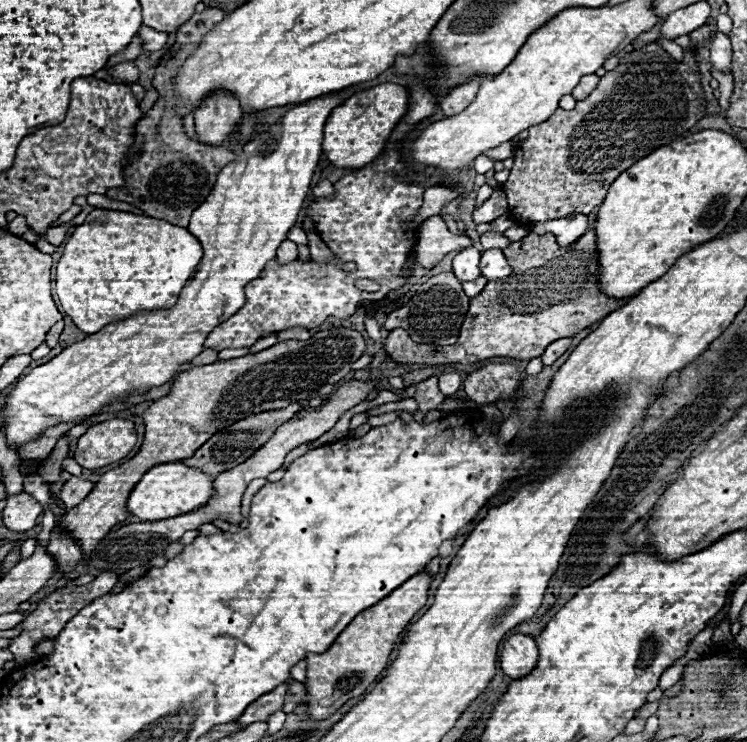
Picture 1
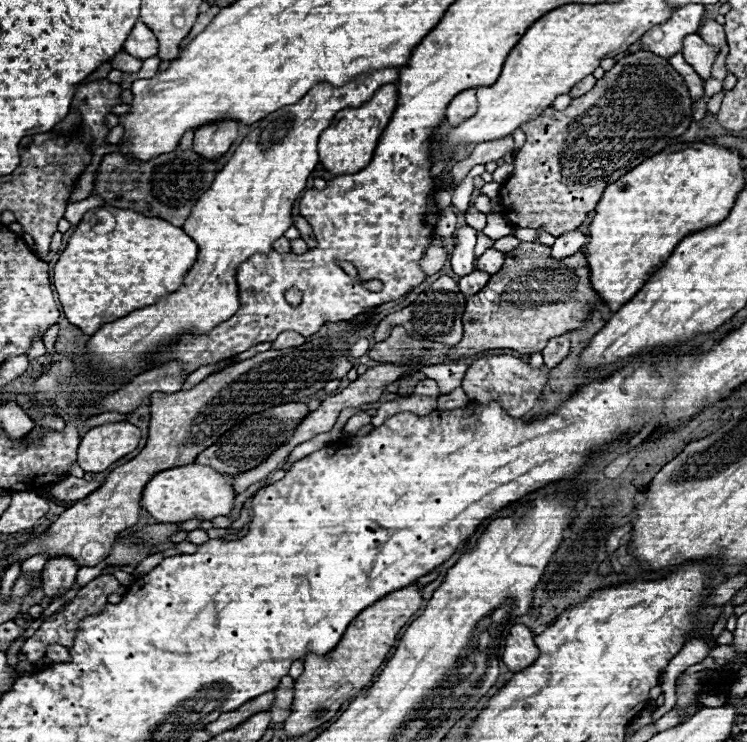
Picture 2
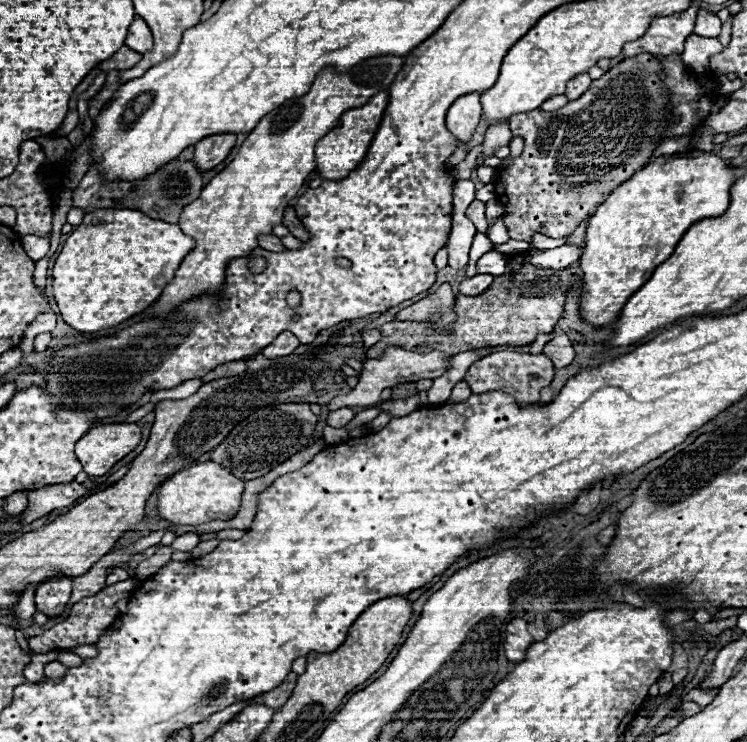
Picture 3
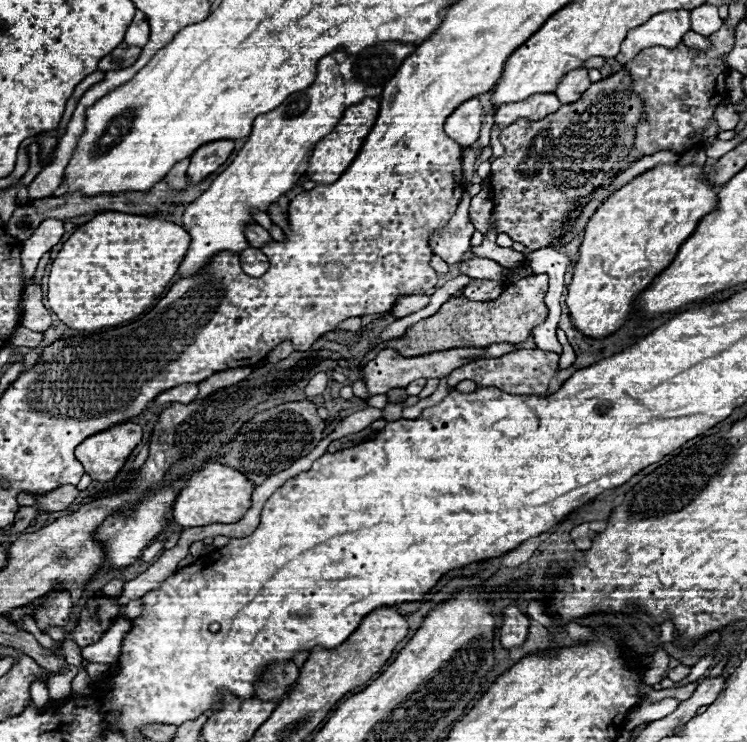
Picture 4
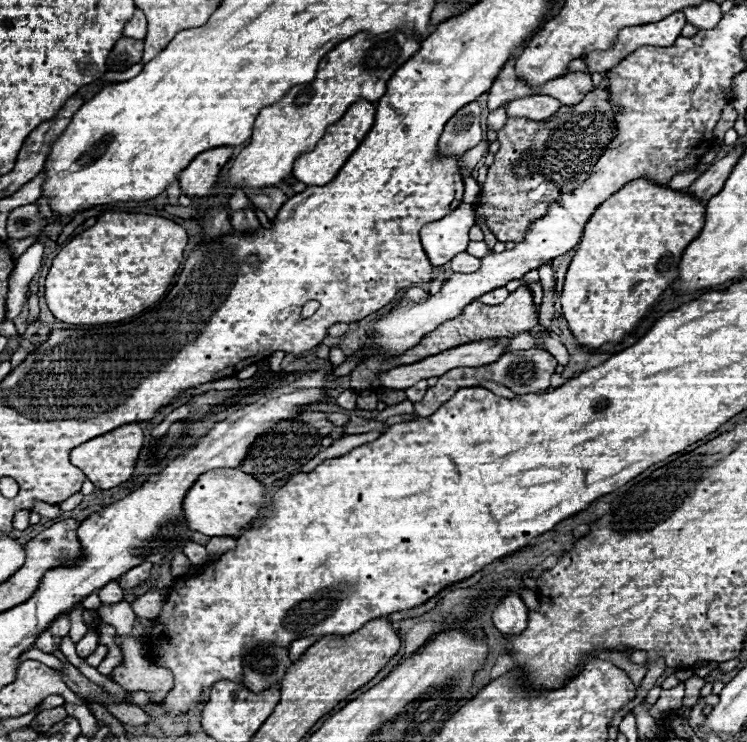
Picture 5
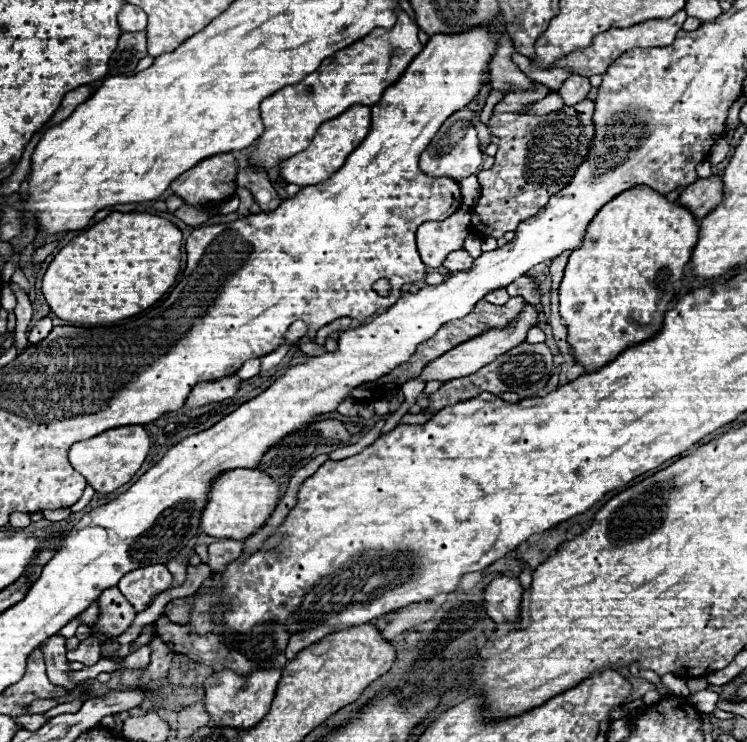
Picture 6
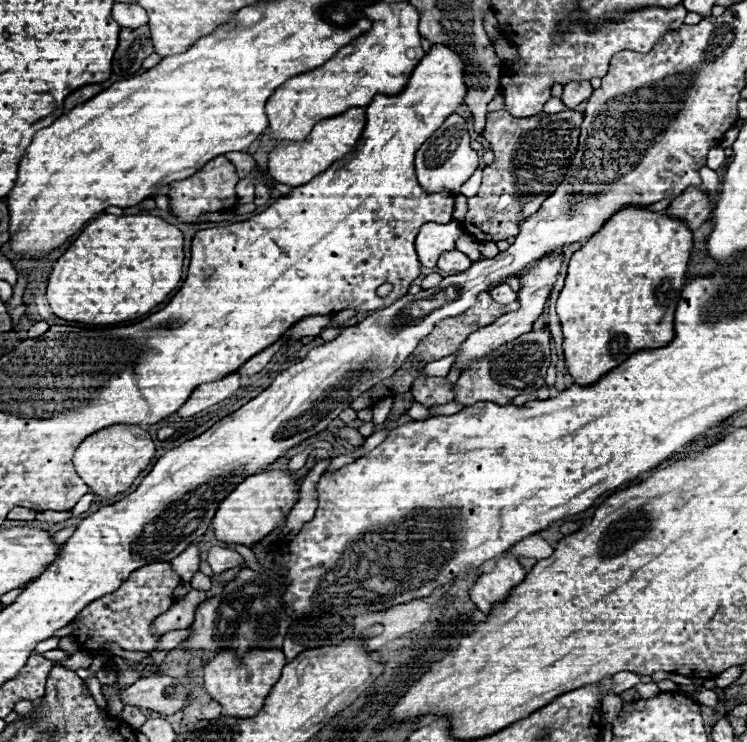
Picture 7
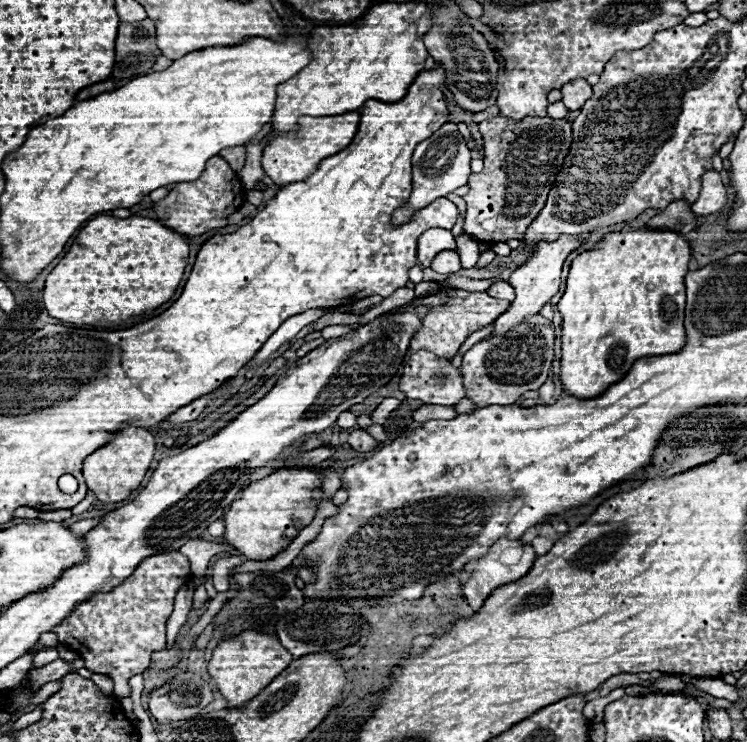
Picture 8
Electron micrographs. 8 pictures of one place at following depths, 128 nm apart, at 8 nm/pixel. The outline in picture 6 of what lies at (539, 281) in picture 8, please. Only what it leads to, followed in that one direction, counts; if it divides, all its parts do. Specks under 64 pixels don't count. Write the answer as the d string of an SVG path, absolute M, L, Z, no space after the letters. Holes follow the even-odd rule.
M528 304L528 306L524 308L524 312L522 312L506 330L488 330L486 334L480 334L478 338L470 338L468 342L462 342L462 344L454 346L452 350L448 350L448 352L442 354L440 358L428 362L428 364L424 366L424 370L422 370L416 378L424 380L424 382L428 382L428 380L442 380L442 382L446 382L446 380L450 380L450 378L460 378L462 374L472 374L474 370L480 370L482 366L494 362L494 360L496 360L500 354L504 354L506 350L522 344L524 338L526 338L526 332L528 332L532 326L536 326L536 310Z

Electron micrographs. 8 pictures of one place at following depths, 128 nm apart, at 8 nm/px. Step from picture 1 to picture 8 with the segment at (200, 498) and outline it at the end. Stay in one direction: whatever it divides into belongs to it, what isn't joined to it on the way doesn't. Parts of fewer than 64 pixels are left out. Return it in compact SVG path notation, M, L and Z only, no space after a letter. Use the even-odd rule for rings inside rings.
M280 468L266 478L248 484L224 512L224 538L248 560L270 560L280 554L300 528L308 526L322 500L320 474L308 468Z

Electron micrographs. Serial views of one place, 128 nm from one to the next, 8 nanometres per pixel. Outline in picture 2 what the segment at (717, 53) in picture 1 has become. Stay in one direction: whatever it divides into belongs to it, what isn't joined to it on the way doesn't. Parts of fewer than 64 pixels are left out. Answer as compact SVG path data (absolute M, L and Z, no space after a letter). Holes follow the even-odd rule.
M706 20L702 24L702 28L698 30L698 34L714 48L722 48L726 44L726 34L724 34L724 28L716 22L716 20Z

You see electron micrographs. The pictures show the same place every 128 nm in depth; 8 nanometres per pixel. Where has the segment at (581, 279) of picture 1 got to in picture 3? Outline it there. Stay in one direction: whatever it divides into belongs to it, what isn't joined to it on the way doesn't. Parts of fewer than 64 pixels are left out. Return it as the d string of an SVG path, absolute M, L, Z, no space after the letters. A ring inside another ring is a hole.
M526 250L518 256L514 256L508 266L510 272L496 276L490 288L478 296L462 296L458 294L456 302L456 324L454 332L450 336L442 336L424 322L388 322L382 330L382 340L368 348L366 358L378 358L382 352L390 346L400 346L410 352L430 352L440 350L450 356L466 350L480 350L488 346L524 346L532 344L538 334L550 334L554 332L558 320L562 318L566 294L574 286L574 282L580 282L580 276L572 272L572 268L566 270L546 270L530 264L530 256L534 250Z

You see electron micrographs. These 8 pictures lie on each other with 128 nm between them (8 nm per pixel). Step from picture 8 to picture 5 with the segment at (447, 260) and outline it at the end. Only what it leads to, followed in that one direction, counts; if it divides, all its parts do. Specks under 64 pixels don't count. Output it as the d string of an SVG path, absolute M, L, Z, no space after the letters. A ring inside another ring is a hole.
M462 252L462 254L456 254L452 260L450 260L450 270L452 272L462 272L462 274L470 274L470 272L476 272L480 268L482 260L480 258L474 258L470 256L468 252Z

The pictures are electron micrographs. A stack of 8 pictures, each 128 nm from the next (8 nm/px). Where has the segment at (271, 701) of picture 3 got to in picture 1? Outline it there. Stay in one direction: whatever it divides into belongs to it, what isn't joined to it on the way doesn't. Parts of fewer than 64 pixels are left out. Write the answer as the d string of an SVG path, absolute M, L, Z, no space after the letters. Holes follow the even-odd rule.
M290 680L290 690L286 692L286 700L284 700L284 712L290 714L296 706L300 706L302 702L306 700L306 686L296 682L296 680Z

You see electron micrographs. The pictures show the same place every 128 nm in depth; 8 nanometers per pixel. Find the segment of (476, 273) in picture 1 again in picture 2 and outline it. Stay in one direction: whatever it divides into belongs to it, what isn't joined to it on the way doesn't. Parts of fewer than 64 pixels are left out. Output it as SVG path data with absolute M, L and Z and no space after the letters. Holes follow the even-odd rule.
M468 226L460 228L456 248L450 256L452 270L458 276L466 276L466 274L474 272L474 244L476 244L476 230L468 228Z

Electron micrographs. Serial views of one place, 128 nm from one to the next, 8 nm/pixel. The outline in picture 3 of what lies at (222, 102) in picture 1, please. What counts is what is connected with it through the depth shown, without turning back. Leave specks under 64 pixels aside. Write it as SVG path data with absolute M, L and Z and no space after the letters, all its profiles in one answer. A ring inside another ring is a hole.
M212 134L194 144L194 162L198 162L198 170L210 170L218 166L234 148L236 134Z

